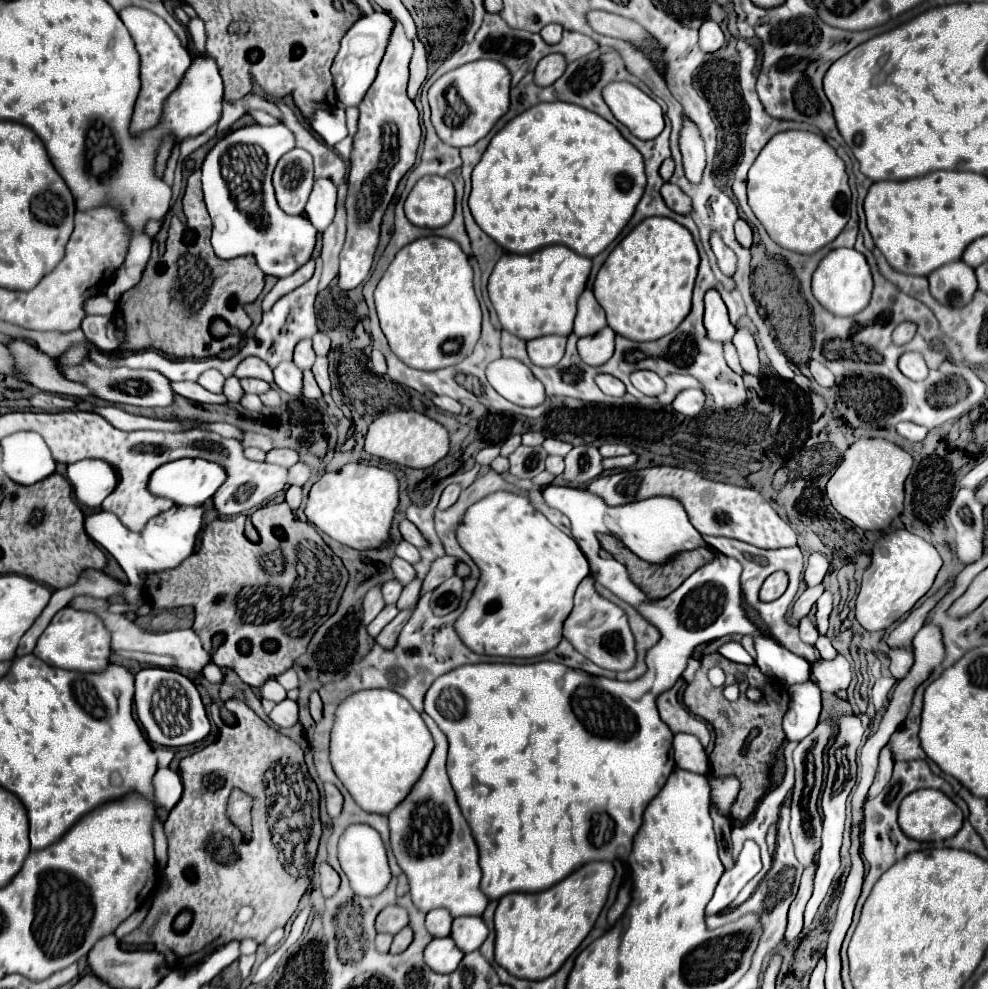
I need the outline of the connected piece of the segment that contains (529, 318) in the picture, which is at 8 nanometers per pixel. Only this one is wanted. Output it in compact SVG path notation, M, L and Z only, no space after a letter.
M546 246L534 254L504 254L488 280L488 296L504 330L534 340L546 334L568 336L576 316L576 300L582 294L592 260L566 246Z

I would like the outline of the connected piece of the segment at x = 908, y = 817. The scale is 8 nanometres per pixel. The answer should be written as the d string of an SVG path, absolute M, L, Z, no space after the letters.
M918 790L906 796L902 800L902 808L898 812L898 824L906 836L914 840L924 840L924 842L936 842L936 840L946 840L952 838L960 826L962 826L962 810L940 790Z

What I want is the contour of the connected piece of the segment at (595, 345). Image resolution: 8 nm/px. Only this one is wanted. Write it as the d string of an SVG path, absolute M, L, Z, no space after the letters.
M602 328L598 334L584 336L578 340L578 354L590 366L600 366L614 354L614 330Z

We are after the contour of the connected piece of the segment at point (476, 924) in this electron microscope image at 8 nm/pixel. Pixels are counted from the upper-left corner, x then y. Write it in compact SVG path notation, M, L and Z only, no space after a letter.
M460 916L452 922L450 938L462 952L474 952L488 936L488 928L480 916Z

